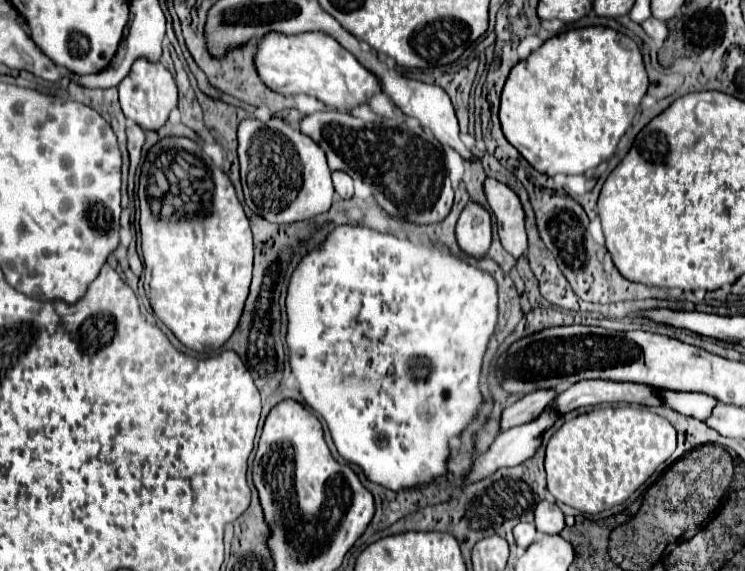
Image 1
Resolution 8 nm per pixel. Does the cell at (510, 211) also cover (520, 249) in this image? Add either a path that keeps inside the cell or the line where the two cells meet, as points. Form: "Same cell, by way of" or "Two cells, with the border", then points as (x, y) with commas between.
Same cell, by way of (517, 230)

